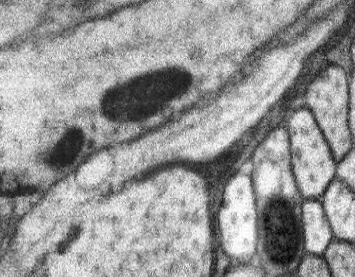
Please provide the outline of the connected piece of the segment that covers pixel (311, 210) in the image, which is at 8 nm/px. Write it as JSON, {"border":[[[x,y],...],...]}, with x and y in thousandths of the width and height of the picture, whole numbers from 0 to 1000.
{"border":[[[907,715],[868,718],[856,736],[862,884],[876,913],[913,921],[952,859]]]}

